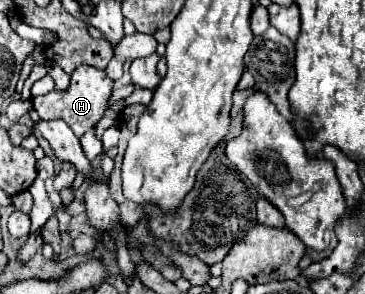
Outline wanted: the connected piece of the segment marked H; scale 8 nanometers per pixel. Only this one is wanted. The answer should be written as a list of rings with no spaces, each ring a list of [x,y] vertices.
[[[78,66],[70,78],[70,88],[66,92],[52,90],[50,94],[32,98],[34,110],[44,120],[64,120],[74,130],[74,134],[80,138],[84,132],[92,130],[104,116],[108,108],[108,98],[112,94],[112,84],[114,82],[106,76],[106,72],[94,70],[92,66]]]

